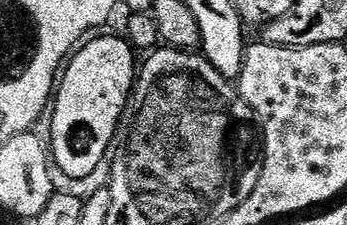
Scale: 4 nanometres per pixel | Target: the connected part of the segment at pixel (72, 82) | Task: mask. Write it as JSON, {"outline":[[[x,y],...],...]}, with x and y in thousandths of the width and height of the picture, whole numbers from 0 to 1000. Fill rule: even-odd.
{"outline":[[[340,160],[251,173],[199,253],[161,373],[138,658],[164,760],[170,747],[179,782],[210,800],[256,804],[259,778],[291,738],[294,707],[303,693],[308,707],[334,622],[352,493],[375,449],[392,351],[392,231],[372,178]]]}

